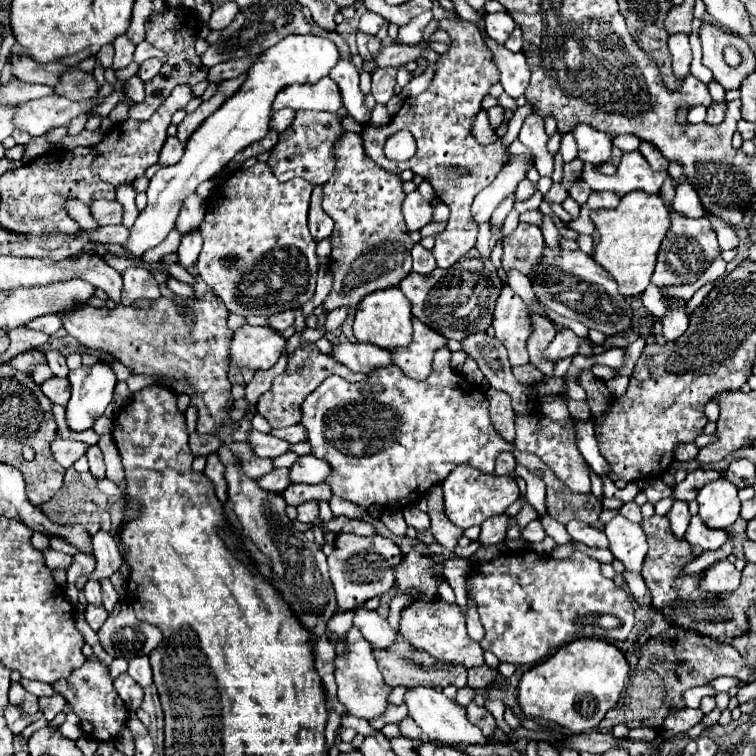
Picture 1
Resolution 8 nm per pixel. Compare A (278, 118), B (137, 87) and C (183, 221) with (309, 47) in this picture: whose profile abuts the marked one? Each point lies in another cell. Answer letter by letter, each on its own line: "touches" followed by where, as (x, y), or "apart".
A: touches (269, 120)
B: apart
C: touches (180, 208)

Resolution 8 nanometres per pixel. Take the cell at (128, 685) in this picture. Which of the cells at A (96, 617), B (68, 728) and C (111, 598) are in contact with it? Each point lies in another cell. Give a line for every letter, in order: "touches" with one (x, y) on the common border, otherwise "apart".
A: apart
B: apart
C: apart

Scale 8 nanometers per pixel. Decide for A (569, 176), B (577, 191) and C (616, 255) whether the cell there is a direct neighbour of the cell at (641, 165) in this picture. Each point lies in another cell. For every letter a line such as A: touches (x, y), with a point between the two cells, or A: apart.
A: touches (582, 170)
B: touches (587, 183)
C: touches (640, 190)

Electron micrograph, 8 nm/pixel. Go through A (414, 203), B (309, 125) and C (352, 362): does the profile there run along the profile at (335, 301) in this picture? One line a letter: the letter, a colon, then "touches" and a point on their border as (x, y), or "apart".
A: touches (402, 215)
B: touches (335, 159)
C: apart

